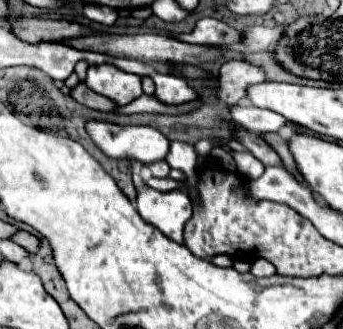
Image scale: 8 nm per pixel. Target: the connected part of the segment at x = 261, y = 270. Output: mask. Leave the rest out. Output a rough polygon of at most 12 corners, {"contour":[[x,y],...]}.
{"contour":[[264,258],[253,261],[250,271],[256,277],[269,277],[275,267]]}

